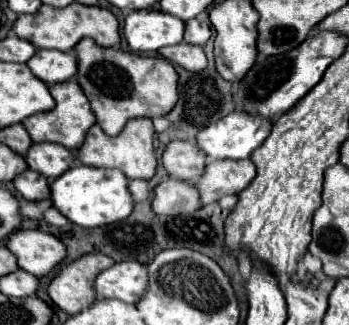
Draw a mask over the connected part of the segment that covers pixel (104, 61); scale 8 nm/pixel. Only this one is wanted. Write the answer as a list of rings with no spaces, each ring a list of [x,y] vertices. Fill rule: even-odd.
[[[84,38],[82,42],[78,42],[74,52],[78,58],[76,80],[82,86],[84,94],[88,96],[90,106],[98,118],[98,124],[102,126],[102,130],[106,134],[116,136],[122,132],[122,128],[128,120],[142,118],[142,116],[146,116],[146,118],[164,116],[176,106],[176,102],[178,102],[178,72],[174,70],[174,66],[168,60],[154,58],[154,56],[138,56],[132,52],[124,52],[120,48],[102,48],[92,38]]]

